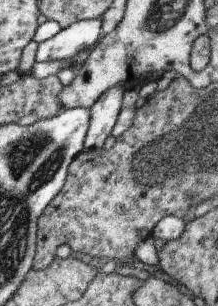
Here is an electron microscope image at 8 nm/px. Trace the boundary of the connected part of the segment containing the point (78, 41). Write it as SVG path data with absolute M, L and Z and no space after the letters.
M101 17L86 19L60 29L48 40L37 44L35 62L80 59L102 36L100 22Z

